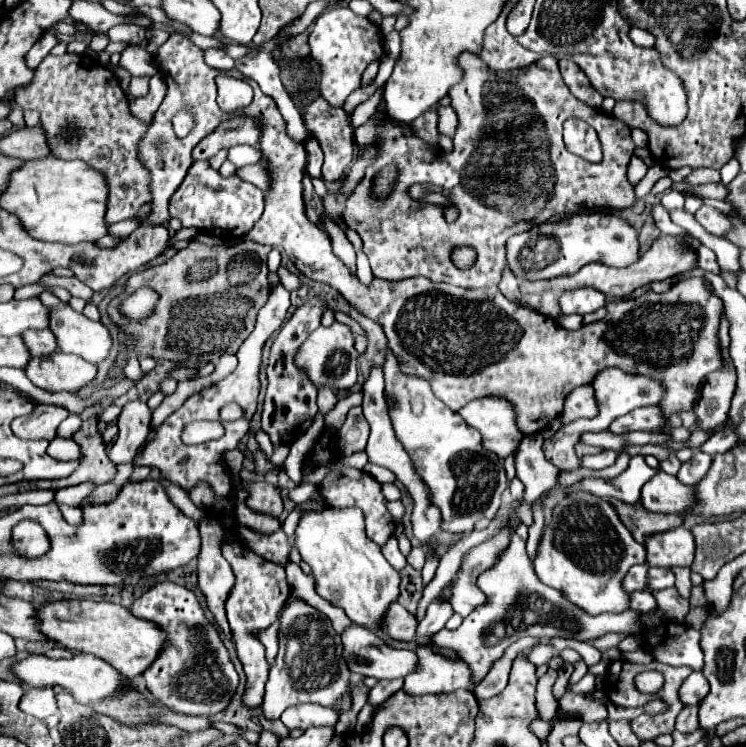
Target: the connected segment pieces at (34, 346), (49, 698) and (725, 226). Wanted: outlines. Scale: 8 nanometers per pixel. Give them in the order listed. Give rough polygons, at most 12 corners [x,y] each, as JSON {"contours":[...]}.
{"contours":[[[49,328],[25,332],[33,356],[47,356],[59,350]],[[51,686],[29,688],[19,702],[25,714],[39,720],[57,710]],[[701,206],[695,218],[715,236],[725,236],[729,218],[715,208]]]}

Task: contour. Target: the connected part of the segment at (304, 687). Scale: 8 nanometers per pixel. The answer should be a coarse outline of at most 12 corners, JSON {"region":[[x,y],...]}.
{"region":[[303,600],[279,620],[267,718],[315,702],[351,708],[331,620]]}

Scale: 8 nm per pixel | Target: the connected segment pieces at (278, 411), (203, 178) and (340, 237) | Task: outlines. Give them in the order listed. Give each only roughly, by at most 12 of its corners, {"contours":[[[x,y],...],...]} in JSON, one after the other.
{"contours":[[[323,296],[303,302],[273,340],[263,430],[295,442],[317,414],[317,390],[293,364],[319,328]],[[205,160],[169,200],[171,218],[223,240],[243,238],[265,196]],[[325,216],[323,228],[333,252],[355,272],[355,248],[339,222]]]}

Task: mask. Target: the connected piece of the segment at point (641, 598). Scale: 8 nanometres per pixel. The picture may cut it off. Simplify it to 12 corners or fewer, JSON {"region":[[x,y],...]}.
{"region":[[647,590],[629,594],[629,606],[643,614],[655,610],[653,594]]}

